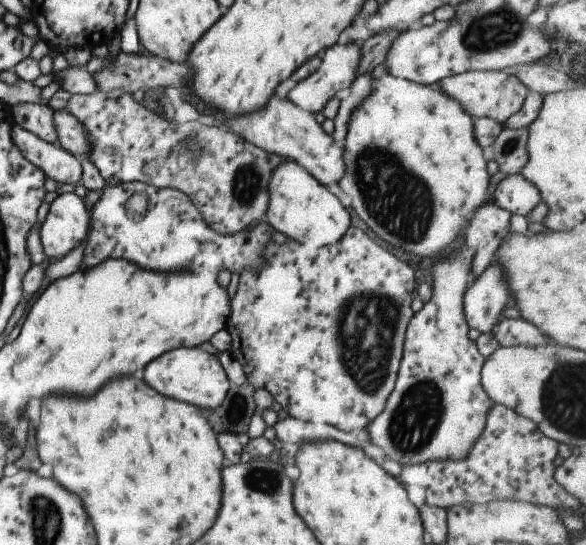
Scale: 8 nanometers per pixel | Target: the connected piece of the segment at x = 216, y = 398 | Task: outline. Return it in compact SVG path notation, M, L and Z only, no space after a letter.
M201 347L177 348L159 356L145 368L143 380L161 396L181 400L197 408L219 408L230 387L230 380L219 362L218 355L203 351Z

